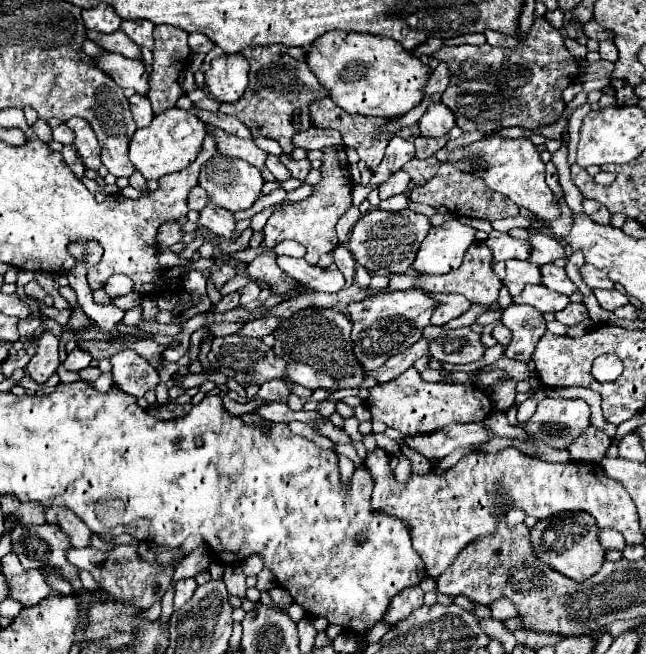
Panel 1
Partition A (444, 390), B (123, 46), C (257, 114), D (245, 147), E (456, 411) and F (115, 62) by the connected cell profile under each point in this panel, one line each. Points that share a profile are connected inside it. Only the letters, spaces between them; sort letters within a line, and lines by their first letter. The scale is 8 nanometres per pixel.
A E
B
C
D
F

